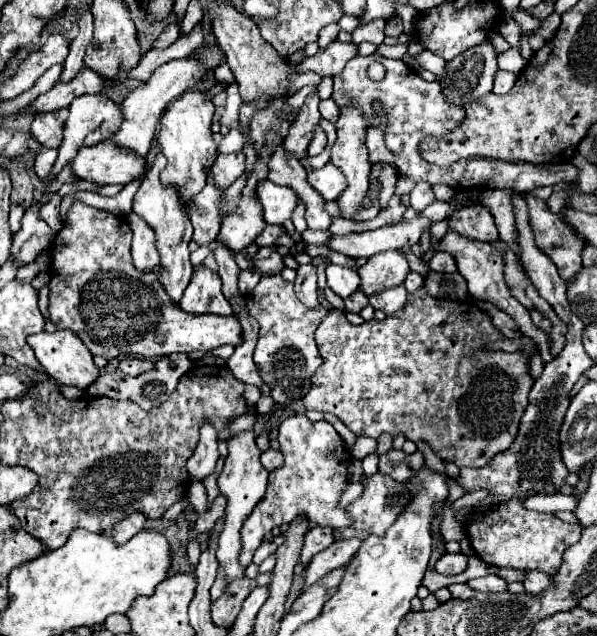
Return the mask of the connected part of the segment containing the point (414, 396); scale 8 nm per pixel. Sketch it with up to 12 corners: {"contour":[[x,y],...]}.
{"contour":[[425,286],[385,320],[331,308],[303,398],[351,432],[481,468],[529,358]]}

